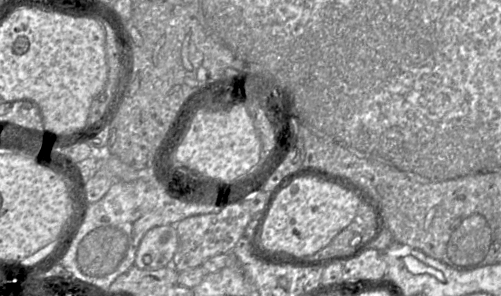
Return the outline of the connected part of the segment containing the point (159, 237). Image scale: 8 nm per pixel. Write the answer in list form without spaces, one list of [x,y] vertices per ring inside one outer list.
[[[175,225],[156,226],[141,239],[134,266],[143,270],[158,270],[171,267],[171,260],[178,247]]]

